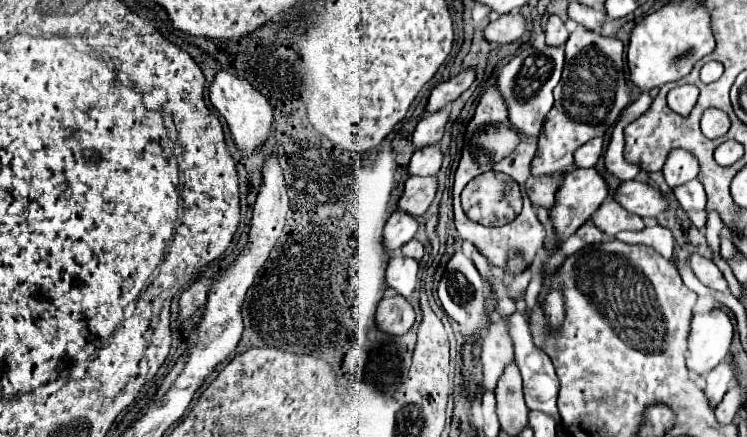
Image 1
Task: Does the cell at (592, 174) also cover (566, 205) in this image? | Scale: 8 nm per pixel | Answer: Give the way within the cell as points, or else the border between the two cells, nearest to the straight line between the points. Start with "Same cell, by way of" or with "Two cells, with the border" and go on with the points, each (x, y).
Same cell, by way of (572, 192)

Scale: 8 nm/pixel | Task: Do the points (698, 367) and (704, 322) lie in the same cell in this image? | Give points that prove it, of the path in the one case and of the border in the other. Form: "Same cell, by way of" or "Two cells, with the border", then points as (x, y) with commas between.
Same cell, by way of (699, 345)

